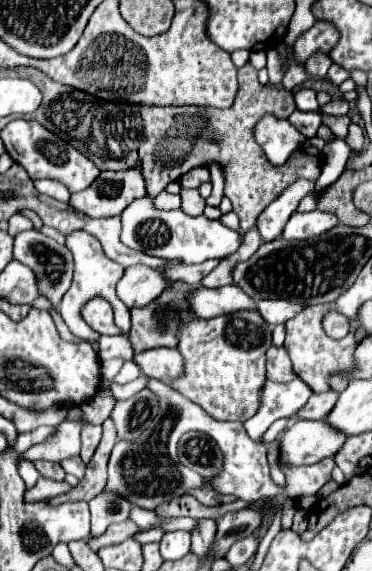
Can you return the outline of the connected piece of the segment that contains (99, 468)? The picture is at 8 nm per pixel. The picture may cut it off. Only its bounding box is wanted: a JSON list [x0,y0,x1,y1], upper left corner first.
[51,419,117,503]

